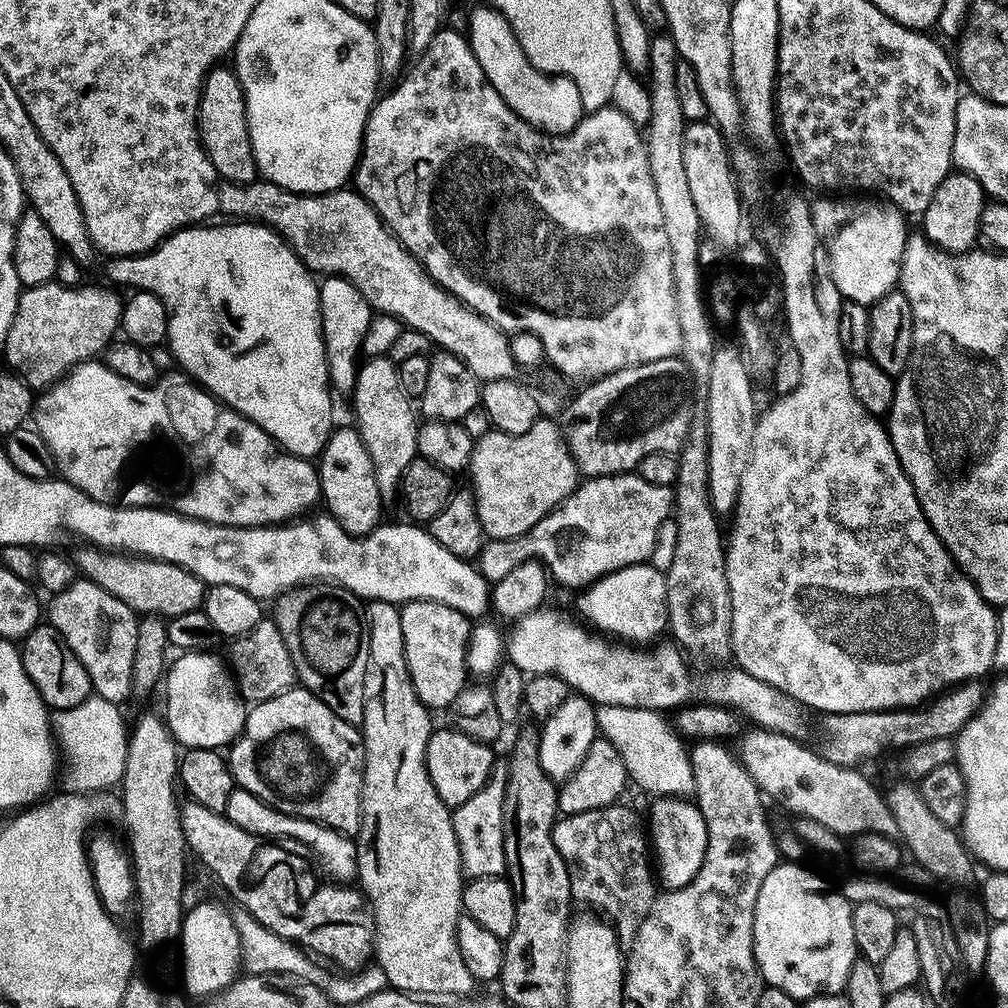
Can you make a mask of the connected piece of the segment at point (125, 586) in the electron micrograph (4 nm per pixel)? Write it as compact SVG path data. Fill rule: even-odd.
M96 548L84 549L88 550L80 550L74 555L77 571L92 580L96 584L95 587L107 592L113 599L126 602L139 615L157 615L171 620L186 613L197 612L203 607L205 584L179 566Z

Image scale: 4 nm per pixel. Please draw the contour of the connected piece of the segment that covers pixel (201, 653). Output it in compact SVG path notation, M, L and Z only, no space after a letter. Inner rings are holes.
M208 650L185 651L167 669L166 685L168 684L168 712L166 711L166 723L172 732L177 745L185 749L211 748L224 750L236 743L244 732L250 711L249 705L242 699L229 665L224 664L216 656L211 656Z

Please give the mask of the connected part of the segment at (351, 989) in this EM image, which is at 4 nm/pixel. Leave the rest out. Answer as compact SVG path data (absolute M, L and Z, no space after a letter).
M240 914L235 917L236 929L240 932L240 946L242 949L242 964L253 976L294 976L298 980L306 980L310 984L326 985L326 991L332 998L333 1005L348 1004L354 1006L370 995L368 980L364 974L348 974L344 980L332 980L327 984L328 976L319 968L321 965L303 948L290 940L278 938L266 926L262 926L254 917Z

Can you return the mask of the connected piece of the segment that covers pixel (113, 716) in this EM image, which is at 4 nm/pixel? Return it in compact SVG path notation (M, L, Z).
M93 695L82 706L74 710L59 713L54 720L54 736L62 749L62 756L68 759L68 773L63 773L63 791L68 794L104 794L112 787L123 785L128 761L128 742L130 739L130 726L124 722L121 705L106 702L106 698Z

